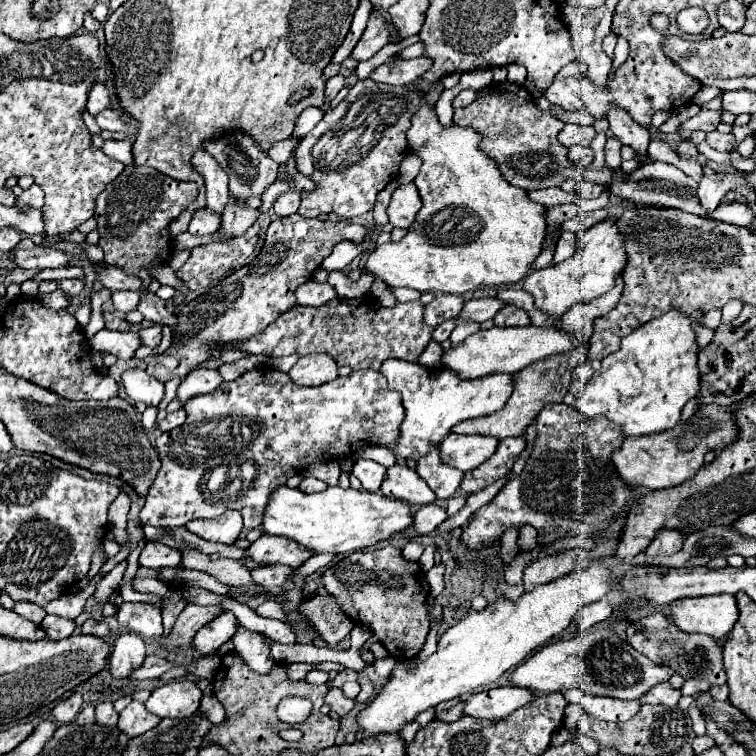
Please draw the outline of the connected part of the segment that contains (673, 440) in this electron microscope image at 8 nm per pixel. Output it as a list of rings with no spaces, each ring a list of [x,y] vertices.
[[[702,405],[692,419],[678,423],[670,431],[622,441],[620,449],[614,451],[610,459],[620,479],[628,487],[664,489],[664,487],[676,487],[692,479],[702,469],[704,455],[710,449],[722,449],[730,445],[734,439],[736,439],[736,423],[732,417],[732,409],[720,405]]]

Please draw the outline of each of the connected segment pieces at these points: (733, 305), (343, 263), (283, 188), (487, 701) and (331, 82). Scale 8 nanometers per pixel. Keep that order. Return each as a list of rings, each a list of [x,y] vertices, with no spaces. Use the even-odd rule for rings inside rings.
[[[730,301],[728,305],[724,305],[724,309],[722,309],[722,323],[730,323],[732,319],[738,317],[740,311],[742,311],[742,303],[740,301]]]
[[[350,241],[338,243],[332,253],[324,259],[320,267],[326,271],[342,271],[352,260],[363,252],[365,242],[355,244]]]
[[[276,179],[270,187],[262,195],[262,203],[258,208],[261,213],[269,211],[270,207],[274,204],[274,201],[282,194],[289,190],[290,184],[284,179]]]
[[[496,687],[470,695],[466,699],[464,713],[472,717],[500,721],[512,711],[524,707],[524,703],[530,703],[530,699],[536,699],[534,691],[522,687]]]
[[[336,75],[336,77],[332,77],[332,79],[328,79],[328,83],[326,83],[326,103],[322,103],[322,111],[326,113],[328,111],[328,105],[330,105],[330,101],[338,95],[338,91],[344,87],[344,83],[346,83],[346,79],[342,77],[342,75]]]

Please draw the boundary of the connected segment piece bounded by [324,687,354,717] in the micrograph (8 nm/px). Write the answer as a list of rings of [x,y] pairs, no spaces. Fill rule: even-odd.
[[[332,687],[332,689],[326,693],[324,703],[326,703],[326,705],[330,705],[330,709],[332,709],[334,713],[338,713],[340,717],[342,717],[342,715],[346,715],[346,713],[354,707],[354,701],[352,701],[352,699],[348,699],[348,697],[344,697],[342,689],[338,689],[338,687]]]

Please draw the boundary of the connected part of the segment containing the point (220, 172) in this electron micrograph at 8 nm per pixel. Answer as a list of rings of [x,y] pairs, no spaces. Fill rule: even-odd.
[[[196,151],[192,157],[192,165],[204,175],[206,179],[206,209],[212,213],[222,215],[224,207],[228,205],[228,175],[224,175],[224,169],[212,155],[206,151]]]

